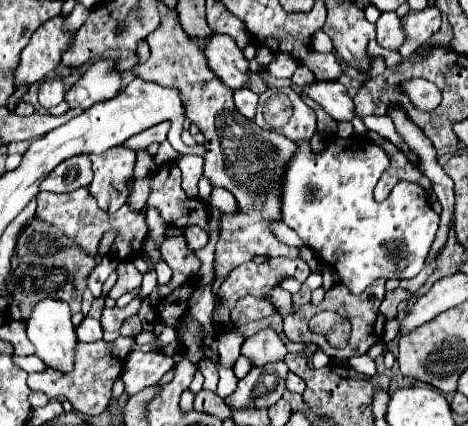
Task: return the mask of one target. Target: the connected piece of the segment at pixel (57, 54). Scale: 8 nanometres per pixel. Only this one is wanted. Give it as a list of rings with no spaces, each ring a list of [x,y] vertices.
[[[52,17],[48,23],[36,29],[30,43],[22,51],[20,67],[16,69],[16,85],[28,81],[30,85],[50,75],[62,57],[62,51],[68,49],[72,35],[62,31],[64,17]]]

